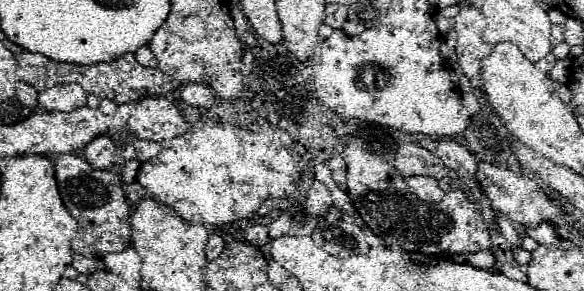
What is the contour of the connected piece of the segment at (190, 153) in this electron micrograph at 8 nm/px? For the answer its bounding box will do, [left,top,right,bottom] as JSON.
[137,124,299,226]

